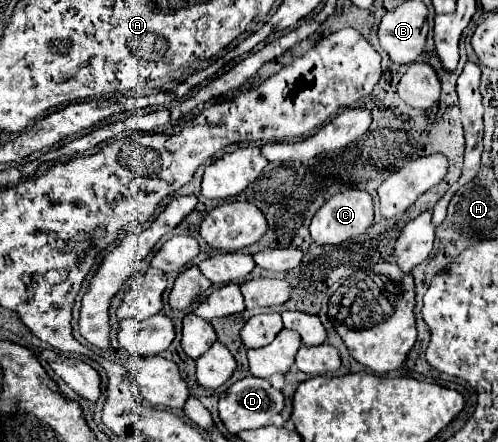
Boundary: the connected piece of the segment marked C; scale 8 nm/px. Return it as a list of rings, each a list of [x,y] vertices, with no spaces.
[[[348,189],[348,191],[342,191],[334,197],[330,197],[318,211],[316,215],[312,217],[312,223],[310,223],[310,235],[312,235],[312,241],[316,245],[340,245],[352,237],[358,237],[362,235],[368,227],[374,225],[374,203],[372,203],[372,197],[364,191],[358,191],[358,189]]]

